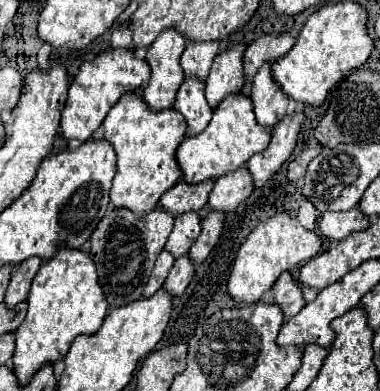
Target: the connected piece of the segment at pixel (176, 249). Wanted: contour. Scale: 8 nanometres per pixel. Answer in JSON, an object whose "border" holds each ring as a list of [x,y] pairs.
{"border":[[[188,212],[184,216],[176,216],[174,230],[168,236],[166,250],[170,250],[174,256],[182,256],[190,250],[192,242],[200,234],[200,216],[198,212]]]}

